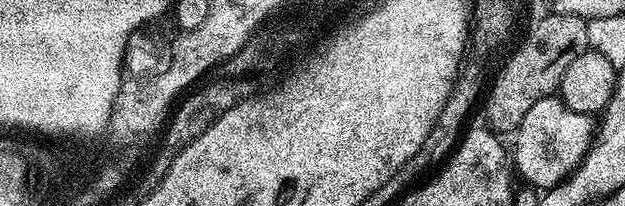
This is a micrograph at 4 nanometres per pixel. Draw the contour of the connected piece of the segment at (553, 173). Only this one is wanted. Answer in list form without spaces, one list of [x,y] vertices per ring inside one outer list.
[[[557,95],[546,96],[520,122],[518,131],[513,133],[512,164],[517,175],[527,180],[527,185],[538,190],[549,190],[562,183],[581,164],[586,152],[594,143],[596,120],[588,114],[576,114]]]

